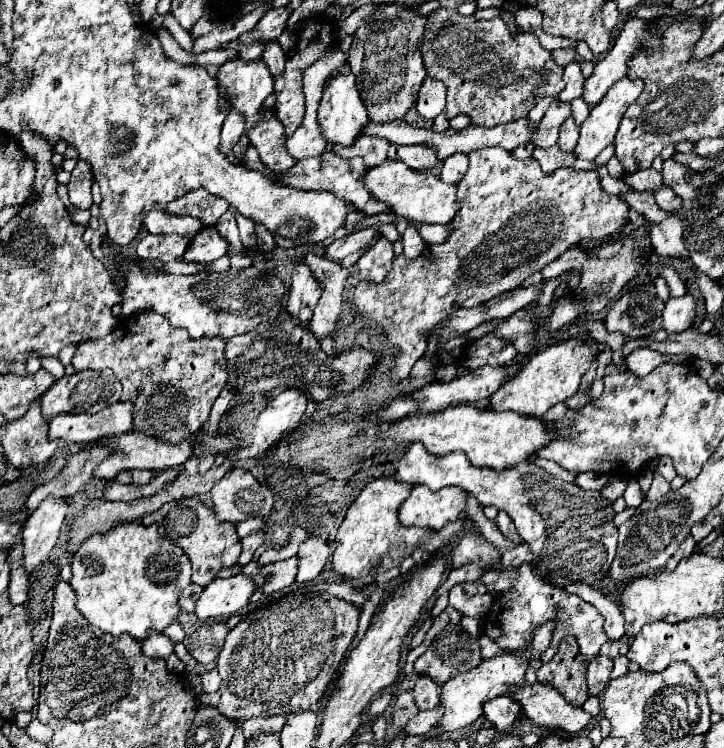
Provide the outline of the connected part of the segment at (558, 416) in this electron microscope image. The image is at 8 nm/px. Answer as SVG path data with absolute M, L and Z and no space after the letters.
M556 404L554 408L550 408L550 412L546 416L542 416L542 420L546 420L548 424L554 424L556 420L560 422L566 416L566 404Z

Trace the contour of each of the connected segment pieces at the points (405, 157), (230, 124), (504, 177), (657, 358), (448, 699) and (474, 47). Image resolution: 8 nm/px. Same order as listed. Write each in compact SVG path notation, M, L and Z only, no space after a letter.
M390 144L388 146L388 160L400 160L406 166L410 166L412 170L428 170L432 168L438 158L434 158L432 148L426 146L396 146Z
M230 110L224 124L222 124L222 138L220 138L220 150L222 154L232 152L232 146L238 142L238 138L244 132L244 116L238 110Z
M482 148L470 152L468 156L470 168L458 182L462 208L452 220L454 232L450 238L444 244L426 246L424 252L412 262L406 262L404 256L396 256L392 272L382 284L366 284L362 280L354 290L354 302L372 302L376 306L368 306L368 310L382 312L378 324L382 326L384 336L394 350L394 366L390 368L392 382L402 382L408 378L412 366L426 352L426 334L446 318L454 304L472 308L502 292L510 292L518 288L530 274L540 272L542 266L564 254L568 248L618 234L630 218L630 206L620 196L612 196L600 186L596 170L558 168L552 174L544 174L534 158L518 160L504 148Z
M638 348L634 350L628 358L628 370L638 374L638 376L646 376L648 372L652 372L654 366L662 364L662 362L676 362L680 358L674 358L674 356L664 356L652 348Z
M548 620L540 626L534 628L532 634L532 642L528 648L524 650L516 650L516 652L500 652L498 656L490 658L490 660L482 660L482 664L478 664L476 668L468 670L464 676L456 676L454 680L450 680L448 684L444 684L440 688L440 702L444 704L444 714L440 721L441 730L453 732L457 729L462 729L474 721L476 721L482 714L482 704L488 700L492 700L500 694L510 696L512 688L516 686L524 686L524 674L530 666L532 658L540 658L542 652L546 652L546 648L552 642L552 632L556 628L556 620Z
M438 10L428 16L424 42L422 42L424 66L430 78L436 78L448 88L448 102L444 114L452 120L458 114L466 114L470 124L492 128L496 124L508 124L518 118L526 118L528 112L546 96L556 96L564 88L564 68L552 60L550 50L538 44L534 34L512 34L502 18L476 20L474 16L460 16L456 10Z

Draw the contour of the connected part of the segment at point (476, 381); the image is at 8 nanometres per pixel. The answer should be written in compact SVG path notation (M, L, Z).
M482 366L452 382L430 382L412 398L424 412L440 412L462 402L484 400L494 394L506 380L506 366Z

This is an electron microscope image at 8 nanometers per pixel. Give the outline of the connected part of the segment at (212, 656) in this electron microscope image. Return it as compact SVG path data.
M226 622L202 624L192 636L188 636L186 650L196 662L200 662L204 666L212 666L224 646L228 632L230 630L228 630Z

